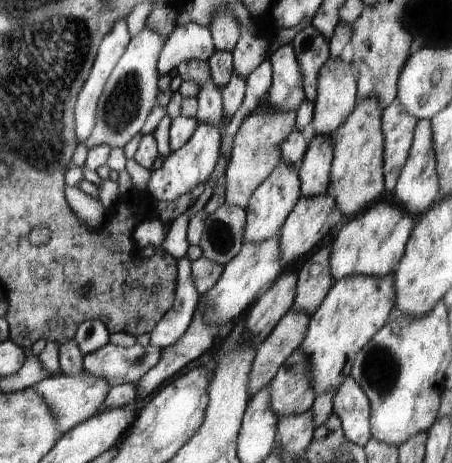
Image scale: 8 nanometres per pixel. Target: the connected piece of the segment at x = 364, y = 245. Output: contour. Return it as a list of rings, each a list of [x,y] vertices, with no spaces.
[[[377,203],[373,209],[367,209],[363,215],[345,223],[334,236],[329,255],[329,273],[334,281],[353,275],[363,277],[385,277],[395,273],[407,248],[409,237],[412,237],[413,219],[403,213],[399,207],[389,203]]]

